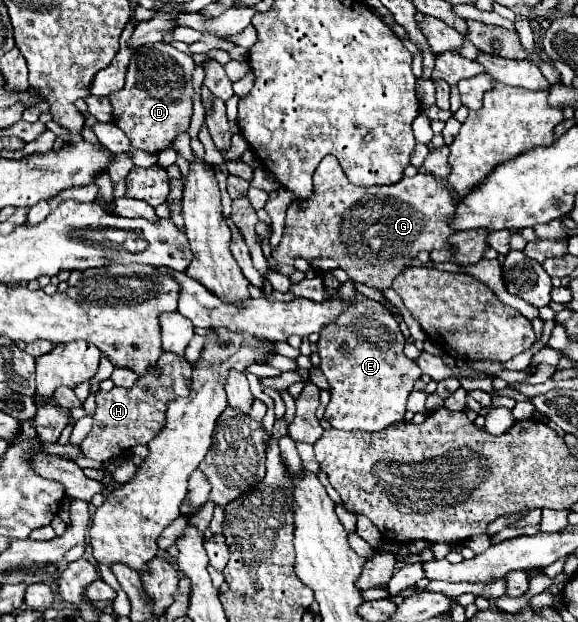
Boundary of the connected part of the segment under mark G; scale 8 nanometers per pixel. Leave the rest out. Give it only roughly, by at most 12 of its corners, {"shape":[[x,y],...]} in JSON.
{"shape":[[334,155],[286,211],[276,263],[334,259],[384,291],[444,249],[430,173],[354,187]]}

